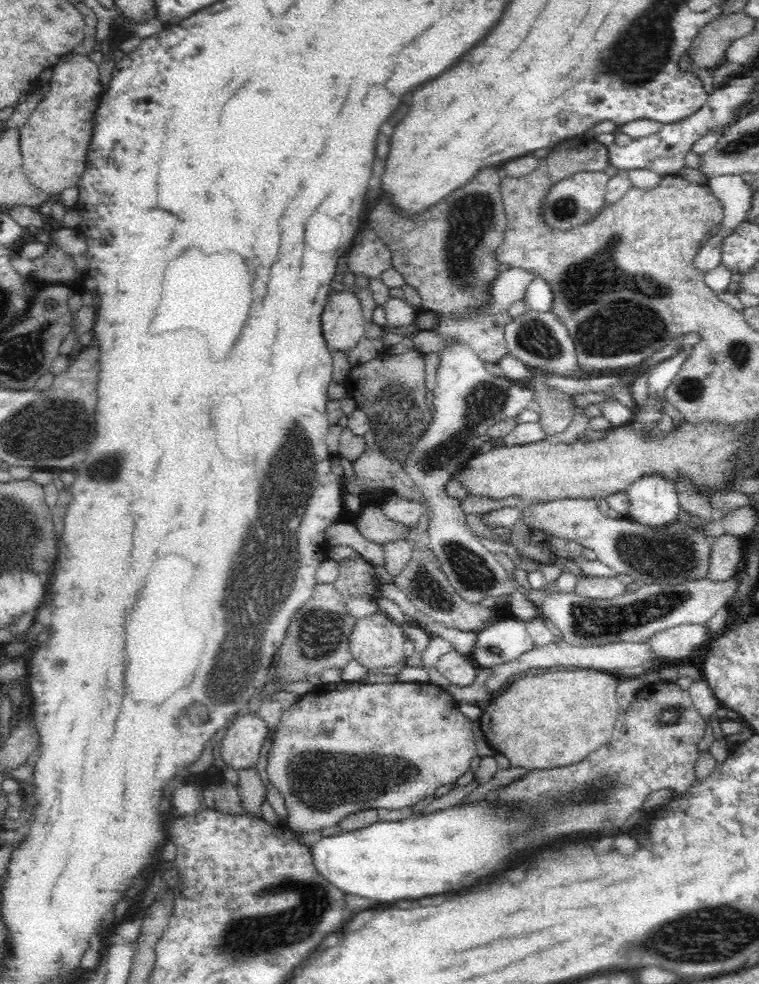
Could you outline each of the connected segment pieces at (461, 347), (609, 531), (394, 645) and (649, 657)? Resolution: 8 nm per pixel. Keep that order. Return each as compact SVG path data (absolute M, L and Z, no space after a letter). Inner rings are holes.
M451 339L446 341L447 344L442 351L439 351L440 362L436 370L436 389L434 390L433 404L435 406L434 418L432 418L429 427L425 430L423 436L420 438L420 444L416 445L412 456L409 457L408 462L403 466L403 472L414 481L414 486L420 492L420 496L427 502L427 508L431 511L431 519L429 527L425 534L427 547L436 561L438 566L442 569L446 580L450 583L451 588L455 588L457 596L460 596L462 601L466 603L481 603L482 600L494 600L502 597L509 597L516 592L522 593L525 598L534 606L540 607L546 598L554 596L554 594L576 594L576 585L578 579L574 574L561 572L561 575L548 585L548 588L540 590L525 590L519 581L514 579L513 575L508 573L497 561L494 555L490 553L480 543L478 535L470 528L467 523L467 516L462 513L459 501L457 499L448 497L444 492L444 486L448 480L454 477L456 472L460 472L460 468L466 465L470 458L474 457L474 442L478 440L478 436L484 436L488 428L495 426L496 423L502 422L507 418L514 418L519 412L524 409L531 411L538 411L538 403L534 401L536 394L529 387L501 376L492 376L486 371L486 365L478 359L478 356L458 339Z
M558 499L545 503L528 504L522 507L504 507L478 516L478 521L484 523L490 530L508 529L523 522L530 526L533 532L542 532L547 536L556 536L576 542L584 548L590 548L596 553L596 558L602 564L609 566L616 574L628 574L639 584L679 585L693 580L706 579L709 571L712 538L706 536L701 529L701 520L689 512L679 509L678 515L670 524L664 526L644 526L628 518L606 518L598 508L594 499Z
M384 613L357 619L350 635L349 648L353 660L367 670L381 670L404 663L402 652L406 636Z
M563 640L559 645L554 643L547 644L545 647L530 649L523 652L514 660L506 661L492 667L492 676L486 682L485 692L492 689L498 689L500 685L506 682L506 679L512 674L522 672L528 668L548 668L548 667L578 667L578 668L594 668L602 669L604 672L613 672L618 675L620 670L628 670L628 668L638 668L646 666L648 671L657 670L666 667L666 663L656 656L651 646L646 644L634 644L632 642L605 644L602 647L572 647L566 645Z

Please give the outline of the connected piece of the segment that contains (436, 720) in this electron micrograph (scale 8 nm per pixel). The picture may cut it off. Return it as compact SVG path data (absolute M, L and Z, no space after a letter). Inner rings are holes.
M396 680L392 684L362 684L362 683L336 683L336 684L326 684L320 688L317 683L314 688L304 695L302 698L299 698L292 706L284 711L284 714L281 716L280 722L277 724L273 746L270 749L268 754L268 763L267 763L267 777L269 782L273 784L274 788L278 789L278 792L282 795L285 802L285 808L288 812L287 819L282 822L284 828L292 831L294 834L300 833L311 833L314 831L322 831L325 828L330 828L331 826L338 825L344 818L350 816L350 814L356 814L356 812L362 812L362 810L370 810L370 808L386 808L386 810L398 810L398 808L406 808L411 805L415 805L424 799L427 796L435 794L435 790L440 788L440 785L444 786L450 783L456 782L463 774L468 772L470 768L470 760L477 756L476 754L476 740L474 739L474 733L471 729L471 721L464 716L460 711L459 703L453 699L447 691L445 691L440 685L434 685L430 682L428 683L398 683Z

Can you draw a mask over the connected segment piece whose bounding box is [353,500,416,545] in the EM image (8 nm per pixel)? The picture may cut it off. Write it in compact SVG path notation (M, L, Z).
M375 500L366 502L362 507L362 514L355 519L353 524L360 531L360 534L370 542L383 545L397 541L415 529L416 524L407 527L386 518L381 505Z

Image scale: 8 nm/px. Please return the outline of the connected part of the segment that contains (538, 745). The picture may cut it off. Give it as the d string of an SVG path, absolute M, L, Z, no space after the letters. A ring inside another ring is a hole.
M594 670L548 672L542 676L524 677L500 695L488 699L481 711L479 727L488 746L508 758L512 767L549 769L576 764L611 740L619 707L617 684L618 680Z

